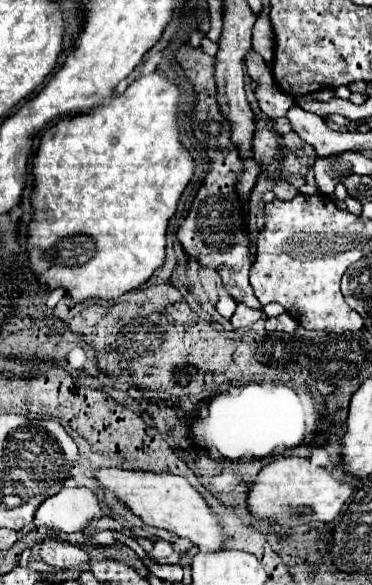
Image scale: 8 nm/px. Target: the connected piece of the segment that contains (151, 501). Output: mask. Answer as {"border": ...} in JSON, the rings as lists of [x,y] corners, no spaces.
{"border":[[[94,469],[92,475],[98,479],[104,491],[110,491],[146,525],[166,529],[176,537],[190,539],[202,551],[222,549],[222,541],[224,541],[222,527],[216,523],[216,517],[208,507],[208,503],[184,477],[142,473],[142,471],[128,471],[128,469]]]}

